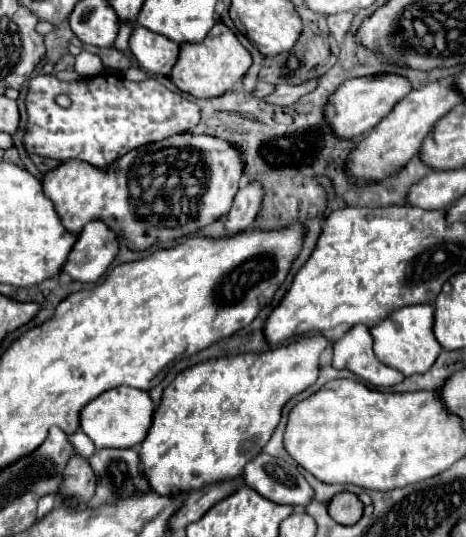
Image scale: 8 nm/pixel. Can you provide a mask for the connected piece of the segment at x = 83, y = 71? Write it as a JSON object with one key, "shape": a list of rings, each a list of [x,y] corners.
{"shape":[[[81,51],[75,57],[75,71],[81,77],[95,77],[95,75],[103,73],[103,63],[101,63],[101,59],[97,55],[93,55],[89,51]]]}

